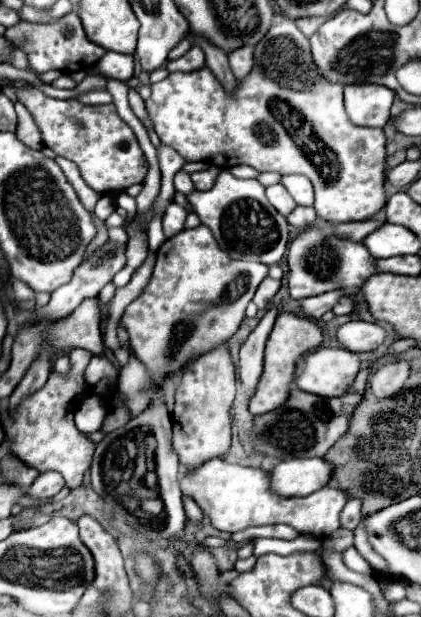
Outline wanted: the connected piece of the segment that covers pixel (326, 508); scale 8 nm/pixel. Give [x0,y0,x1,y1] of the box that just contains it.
[181,458,349,538]

